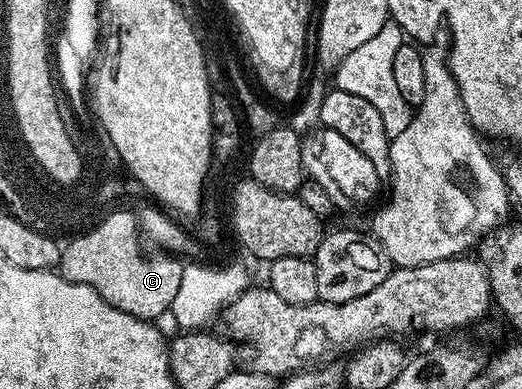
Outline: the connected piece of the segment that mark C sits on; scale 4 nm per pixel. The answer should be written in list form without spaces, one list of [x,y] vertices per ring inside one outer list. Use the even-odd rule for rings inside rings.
[[[133,211],[113,214],[105,219],[102,228],[93,236],[85,239],[76,237],[76,241],[77,244],[70,251],[62,251],[60,275],[65,280],[92,286],[92,290],[96,290],[104,302],[141,320],[154,322],[157,316],[165,317],[169,313],[172,298],[176,298],[180,290],[183,261],[173,254],[146,256],[142,249],[138,217]]]

